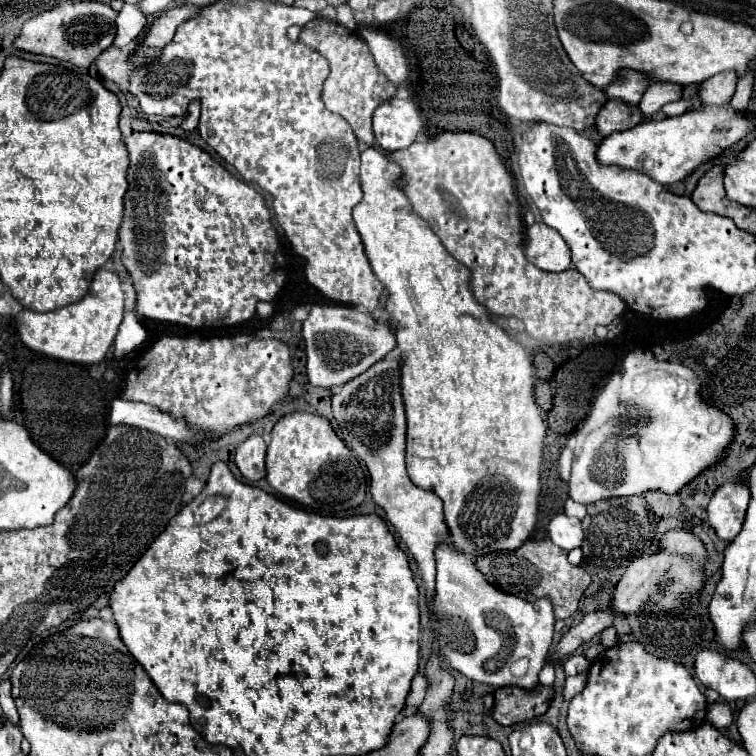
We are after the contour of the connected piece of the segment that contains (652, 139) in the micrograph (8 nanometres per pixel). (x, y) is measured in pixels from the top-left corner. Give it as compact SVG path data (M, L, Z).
M731 104L699 106L697 112L689 110L675 118L641 122L627 132L615 132L603 138L597 146L597 160L599 164L637 170L659 184L673 184L691 174L699 164L719 156L723 150L739 142L753 126L755 118L749 114L737 114Z

